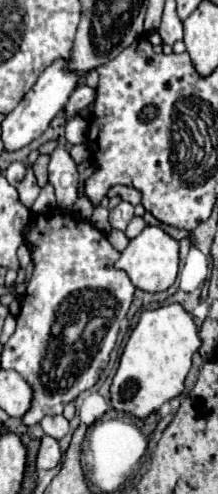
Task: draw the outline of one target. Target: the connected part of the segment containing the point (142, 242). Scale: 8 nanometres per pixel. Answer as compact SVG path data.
M147 226L139 236L135 236L129 246L121 252L121 258L115 262L119 270L125 270L135 288L141 288L145 292L161 292L167 290L179 270L179 242L173 240L165 230L159 226Z

